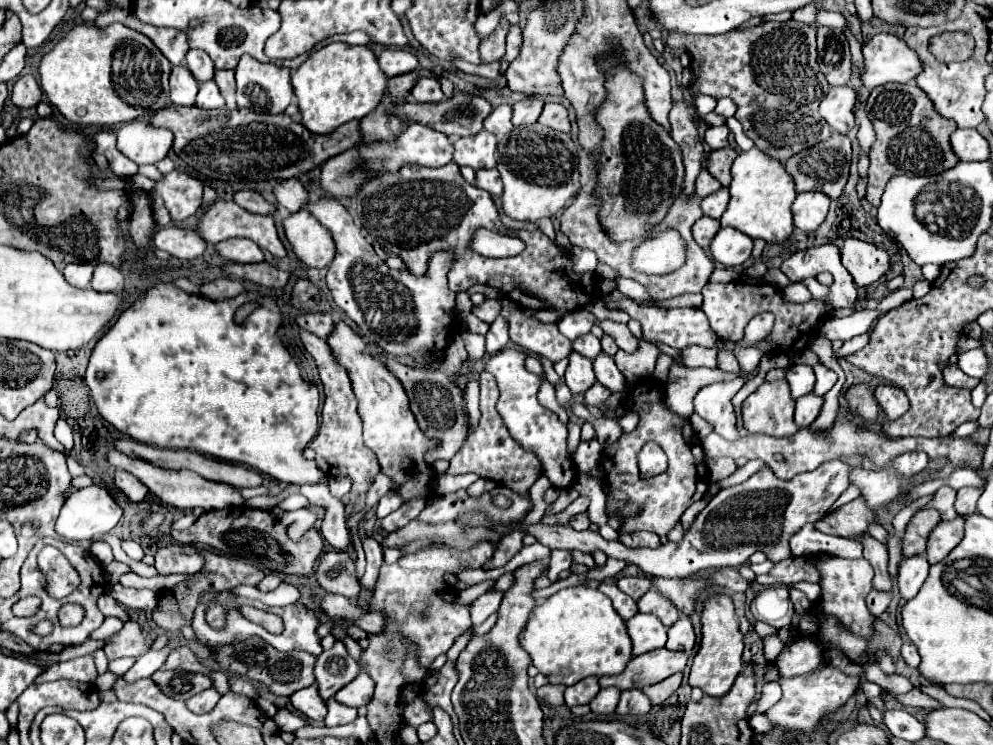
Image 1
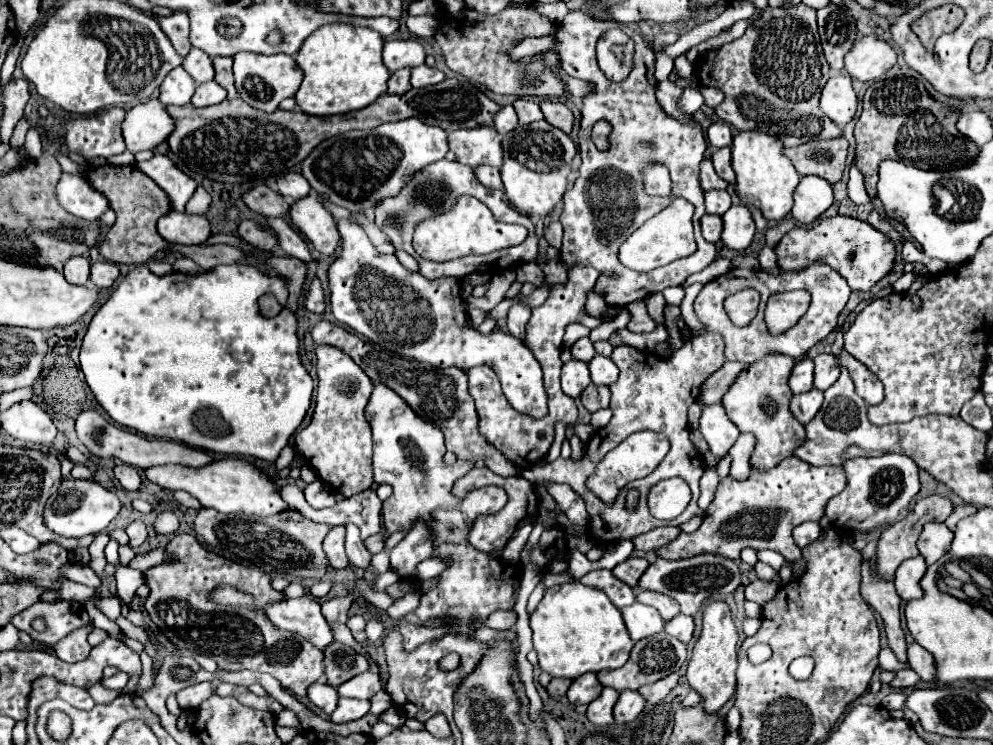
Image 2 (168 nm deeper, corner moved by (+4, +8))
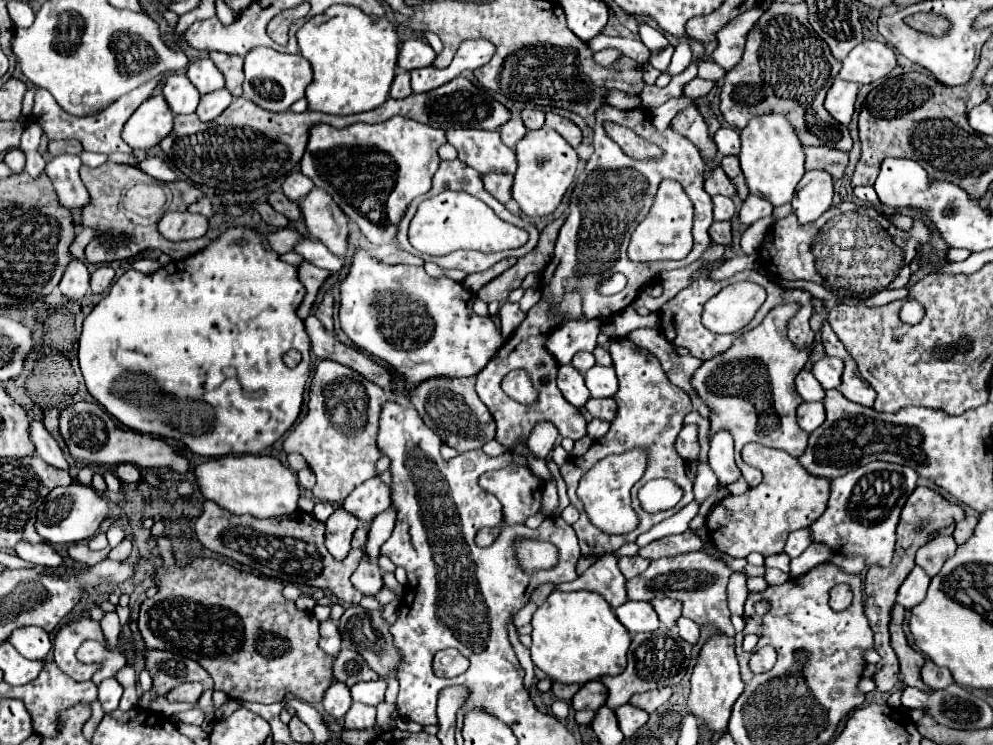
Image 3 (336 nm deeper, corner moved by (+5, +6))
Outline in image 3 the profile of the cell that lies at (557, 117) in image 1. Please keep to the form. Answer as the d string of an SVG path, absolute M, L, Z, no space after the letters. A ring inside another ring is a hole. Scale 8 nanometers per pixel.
M547 113L545 125L555 129L573 147L577 147L581 143L581 131L579 131L579 127L573 121L569 121L569 119L565 119L565 117L557 115L557 113Z

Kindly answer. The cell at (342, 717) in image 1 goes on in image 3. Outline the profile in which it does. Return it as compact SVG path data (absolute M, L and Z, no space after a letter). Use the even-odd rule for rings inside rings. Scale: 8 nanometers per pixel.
M353 703L345 715L345 727L347 729L371 729L375 725L375 707Z

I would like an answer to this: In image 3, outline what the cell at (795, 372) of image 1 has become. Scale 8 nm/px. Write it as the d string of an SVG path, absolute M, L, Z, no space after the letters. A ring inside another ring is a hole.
M803 369L797 377L795 377L795 389L797 393L803 397L803 401L823 401L825 391L819 385L819 381L813 377L811 371Z

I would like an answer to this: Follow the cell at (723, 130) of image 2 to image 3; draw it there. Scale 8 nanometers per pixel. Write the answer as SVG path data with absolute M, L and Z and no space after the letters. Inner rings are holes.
M721 127L715 135L713 141L717 145L717 151L721 155L739 155L741 143L739 143L739 133L731 127Z

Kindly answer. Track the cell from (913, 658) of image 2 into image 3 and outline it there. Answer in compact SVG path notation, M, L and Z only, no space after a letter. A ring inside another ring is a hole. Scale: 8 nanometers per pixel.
M927 659L925 665L921 667L921 679L931 689L945 689L945 687L949 687L953 683L953 677L951 677L949 669L937 667L931 659Z

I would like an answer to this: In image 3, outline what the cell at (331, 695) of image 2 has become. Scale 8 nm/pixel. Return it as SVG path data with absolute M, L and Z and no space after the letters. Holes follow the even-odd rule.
M333 681L331 687L325 691L323 695L323 709L333 717L333 719L343 719L349 705L351 705L351 695L349 695L349 687Z

